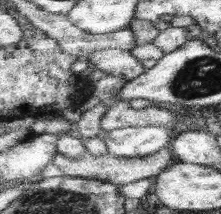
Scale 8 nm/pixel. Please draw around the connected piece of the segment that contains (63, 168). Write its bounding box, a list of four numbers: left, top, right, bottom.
[53,148,175,186]

